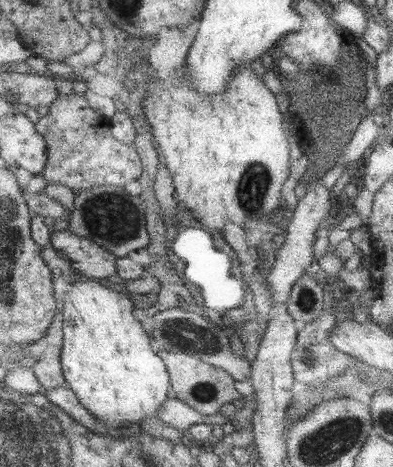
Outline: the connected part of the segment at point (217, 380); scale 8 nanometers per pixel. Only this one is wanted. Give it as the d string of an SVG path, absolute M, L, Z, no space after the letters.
M160 350L157 353L164 358L168 366L176 398L185 401L197 412L214 415L221 412L222 408L231 402L241 403L244 401L244 397L235 388L235 379L224 369L203 362L190 354L167 352L166 350Z

